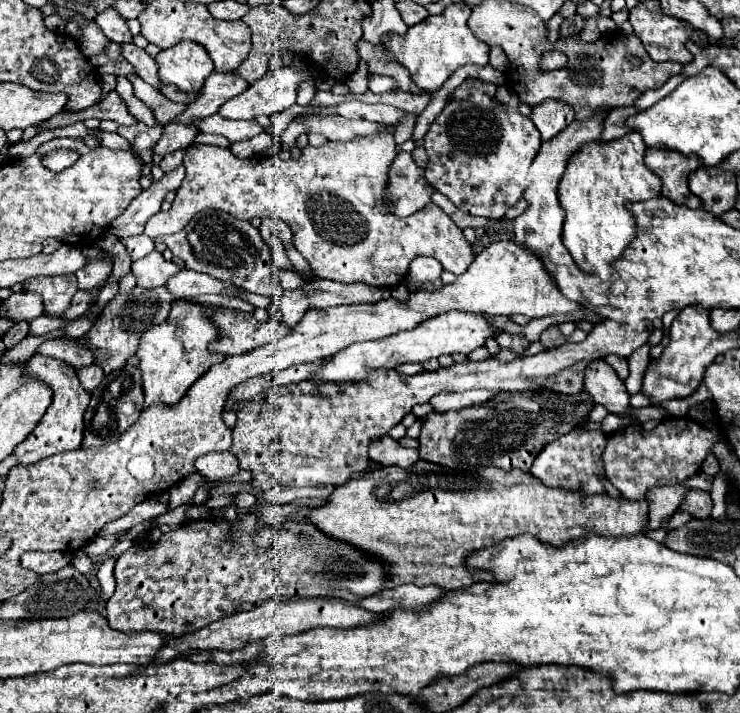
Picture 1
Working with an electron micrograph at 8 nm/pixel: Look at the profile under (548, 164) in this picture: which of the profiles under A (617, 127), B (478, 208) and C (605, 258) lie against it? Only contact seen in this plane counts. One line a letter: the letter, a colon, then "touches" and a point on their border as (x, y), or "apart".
A: touches (602, 127)
B: touches (528, 170)
C: touches (560, 202)

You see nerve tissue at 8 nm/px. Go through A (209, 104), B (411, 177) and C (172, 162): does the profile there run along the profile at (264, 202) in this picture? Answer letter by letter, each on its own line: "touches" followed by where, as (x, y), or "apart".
A: apart
B: touches (388, 196)
C: touches (184, 155)

